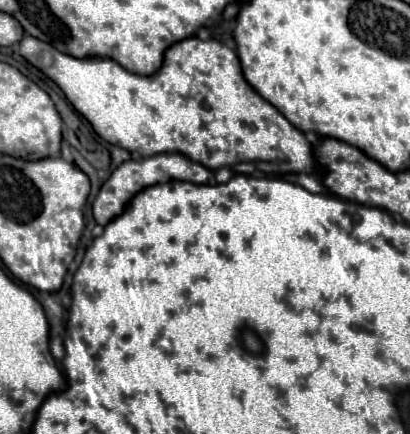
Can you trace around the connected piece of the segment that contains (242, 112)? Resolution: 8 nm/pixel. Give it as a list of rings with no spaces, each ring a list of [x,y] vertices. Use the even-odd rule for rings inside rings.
[[[25,35],[19,43],[19,53],[31,63],[35,65],[37,69],[41,69],[49,79],[53,79],[61,91],[65,93],[65,97],[69,99],[69,103],[91,123],[93,131],[105,139],[107,143],[111,145],[117,145],[117,147],[123,147],[127,151],[137,151],[139,155],[143,157],[149,157],[149,155],[159,155],[159,153],[183,153],[187,159],[195,161],[195,163],[201,163],[203,167],[207,169],[219,169],[219,167],[235,167],[239,163],[255,163],[255,161],[275,161],[279,163],[281,171],[295,171],[295,173],[317,173],[317,165],[313,161],[313,155],[311,155],[311,143],[305,139],[305,135],[293,127],[269,101],[265,101],[243,77],[241,73],[241,65],[239,65],[239,59],[237,59],[237,53],[233,49],[229,49],[227,45],[223,45],[221,41],[217,39],[209,39],[209,41],[201,41],[199,37],[187,37],[183,41],[177,41],[175,45],[167,47],[165,51],[165,57],[163,57],[163,65],[153,73],[153,75],[137,75],[137,73],[129,73],[127,69],[123,69],[117,61],[111,61],[111,59],[105,59],[105,57],[83,57],[83,59],[77,59],[77,57],[71,57],[71,55],[65,55],[65,53],[59,53],[53,45],[47,45],[45,41],[39,41],[31,35]]]

